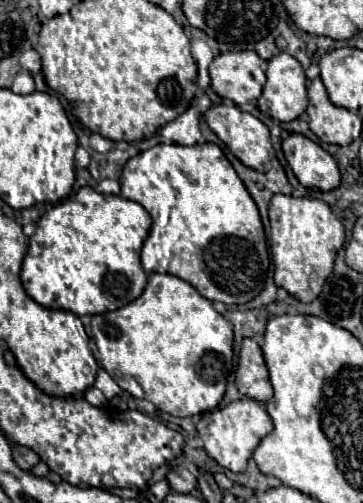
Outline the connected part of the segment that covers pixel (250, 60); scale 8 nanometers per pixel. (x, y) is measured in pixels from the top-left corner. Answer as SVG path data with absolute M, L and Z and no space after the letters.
M254 51L220 53L208 67L212 89L236 105L250 103L260 97L266 81L265 71L260 65L262 59Z

